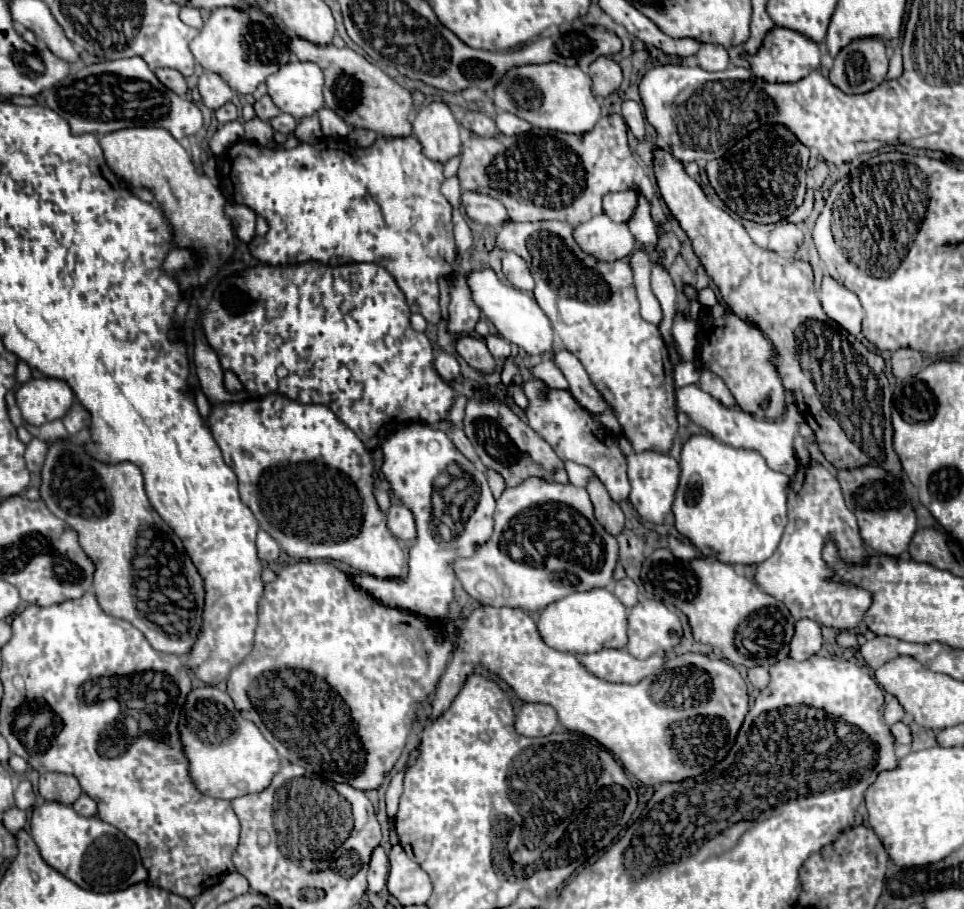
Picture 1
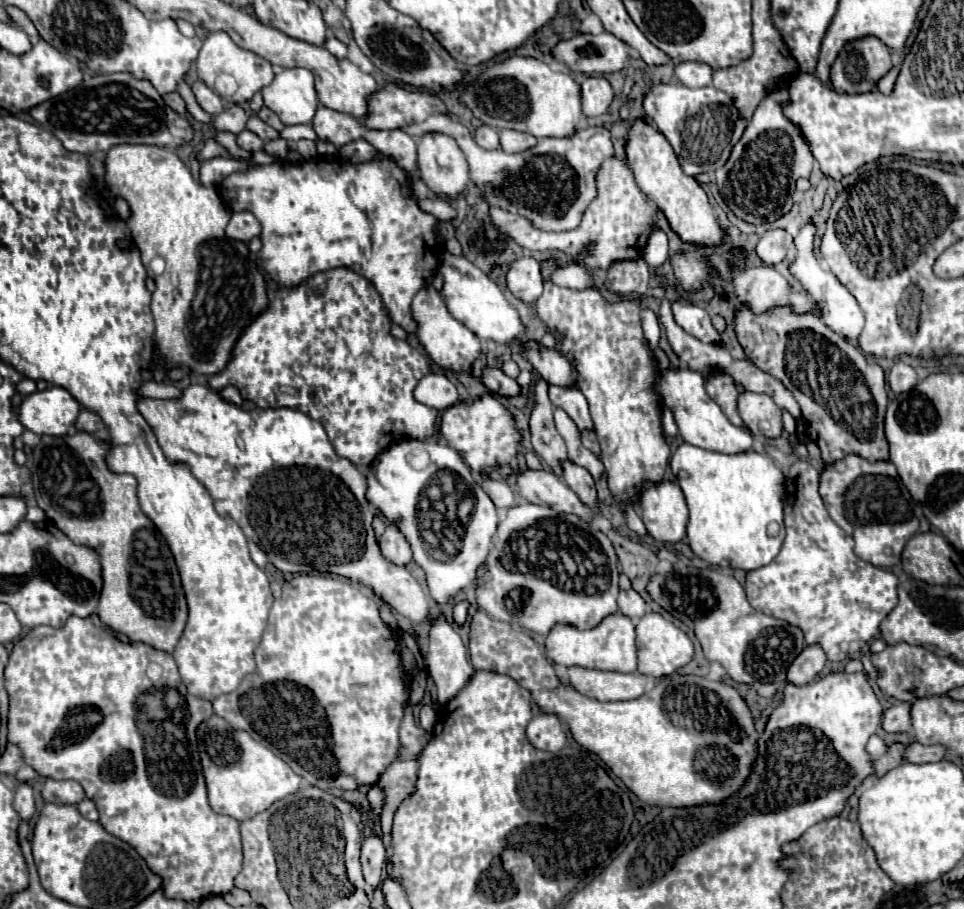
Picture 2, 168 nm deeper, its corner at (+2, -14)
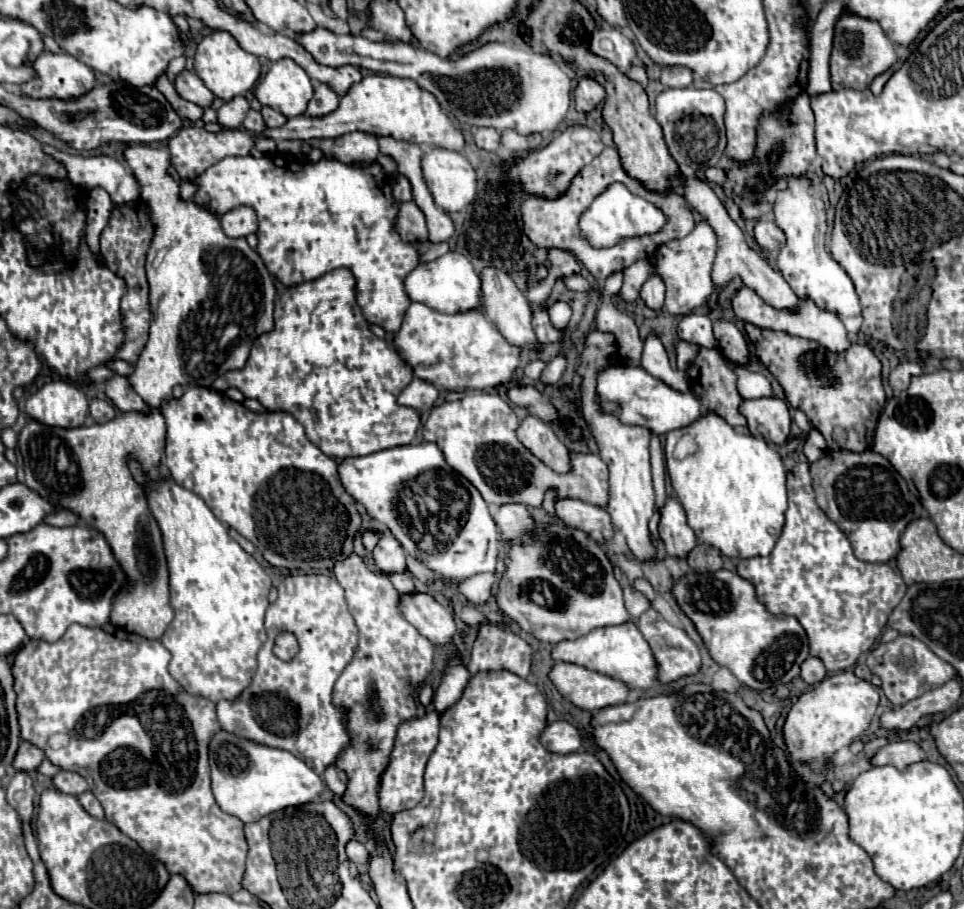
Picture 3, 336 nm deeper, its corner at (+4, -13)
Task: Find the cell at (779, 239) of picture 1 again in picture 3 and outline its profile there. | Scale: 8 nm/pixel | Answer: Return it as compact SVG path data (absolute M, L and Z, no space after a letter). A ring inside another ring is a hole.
M758 220L754 224L754 238L756 238L758 246L764 248L766 252L776 252L786 242L782 230L774 222L766 222L766 220Z

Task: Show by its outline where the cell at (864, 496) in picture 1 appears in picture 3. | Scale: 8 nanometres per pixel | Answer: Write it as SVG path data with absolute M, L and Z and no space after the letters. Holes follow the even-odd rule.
M836 450L810 464L810 474L820 510L844 530L858 560L888 562L898 554L900 534L914 520L914 514L908 504L906 480L884 456L872 450L860 454Z

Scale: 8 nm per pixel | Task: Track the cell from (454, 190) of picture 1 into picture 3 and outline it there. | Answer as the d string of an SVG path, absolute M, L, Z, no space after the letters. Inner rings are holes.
M404 202L398 206L398 218L394 220L394 230L398 230L402 242L410 242L412 246L428 240L426 218L414 202Z

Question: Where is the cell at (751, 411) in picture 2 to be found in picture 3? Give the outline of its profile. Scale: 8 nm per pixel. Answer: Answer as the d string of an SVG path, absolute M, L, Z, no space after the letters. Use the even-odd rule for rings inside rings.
M776 396L744 400L740 412L748 420L752 436L764 436L766 440L782 446L790 436L790 412L788 404Z

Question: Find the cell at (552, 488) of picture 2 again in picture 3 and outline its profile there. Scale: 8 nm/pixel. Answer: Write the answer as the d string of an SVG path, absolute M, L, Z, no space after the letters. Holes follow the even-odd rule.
M558 500L556 514L566 526L574 526L576 530L590 534L590 538L598 544L604 544L604 540L612 538L614 534L610 514L598 506L580 500Z

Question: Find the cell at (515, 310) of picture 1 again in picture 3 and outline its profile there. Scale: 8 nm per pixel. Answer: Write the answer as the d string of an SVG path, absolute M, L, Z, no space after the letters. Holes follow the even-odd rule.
M446 252L444 256L440 256L432 262L420 262L406 276L404 290L412 302L422 302L438 312L444 312L444 314L466 312L466 310L482 306L480 276L474 272L470 260L458 252Z

